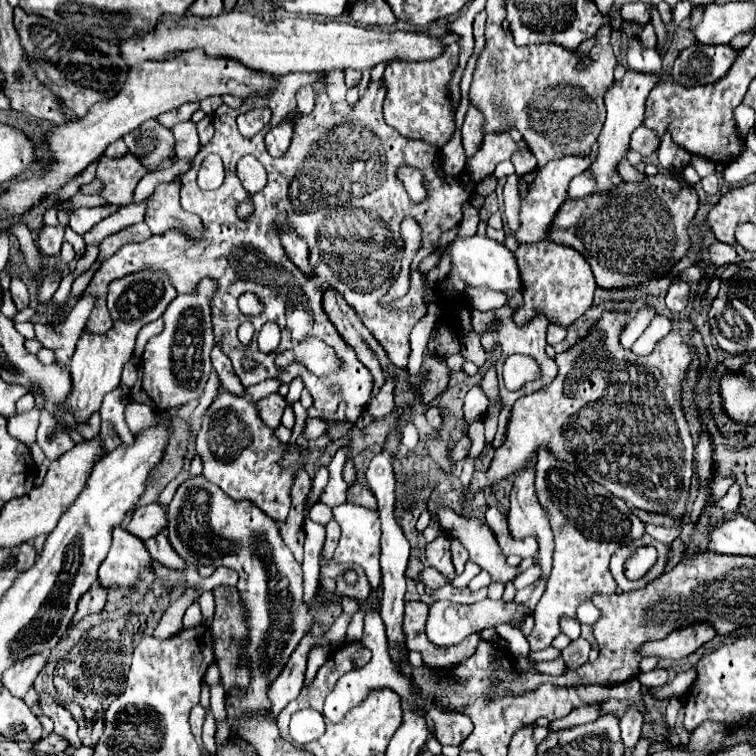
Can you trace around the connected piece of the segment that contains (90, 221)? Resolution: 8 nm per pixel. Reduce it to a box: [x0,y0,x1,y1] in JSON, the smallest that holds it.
[69,205,120,236]

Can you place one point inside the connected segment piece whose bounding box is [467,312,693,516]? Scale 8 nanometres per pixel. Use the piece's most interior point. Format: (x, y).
(615, 415)

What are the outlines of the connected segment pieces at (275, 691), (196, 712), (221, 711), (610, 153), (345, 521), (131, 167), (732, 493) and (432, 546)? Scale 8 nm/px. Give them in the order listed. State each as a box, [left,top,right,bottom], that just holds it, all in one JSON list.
[[269,634,317,718],[191,706,205,744],[210,681,226,725],[589,70,657,192],[333,502,381,592],[97,154,147,204],[715,484,741,512],[427,534,455,582]]

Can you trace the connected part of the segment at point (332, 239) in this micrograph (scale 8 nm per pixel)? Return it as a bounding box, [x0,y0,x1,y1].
[85,71,525,422]

